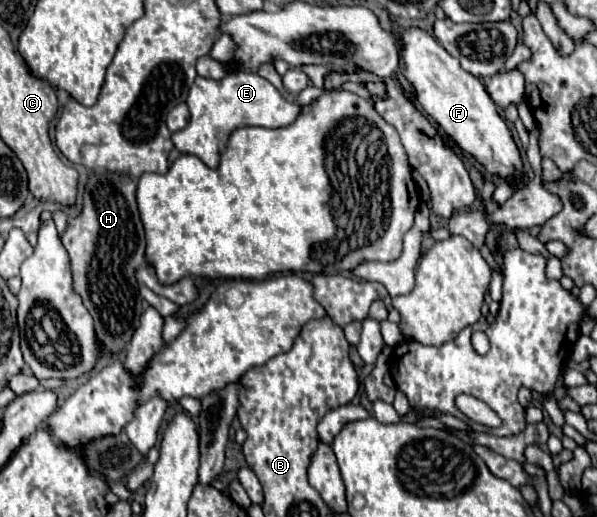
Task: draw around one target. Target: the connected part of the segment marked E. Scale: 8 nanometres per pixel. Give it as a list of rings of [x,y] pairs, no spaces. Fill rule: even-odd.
[[[230,71],[222,85],[220,81],[198,77],[190,89],[188,95],[188,109],[190,109],[190,123],[182,131],[172,133],[172,141],[180,153],[190,153],[202,159],[208,167],[216,167],[220,161],[220,155],[226,149],[228,135],[246,125],[254,127],[288,127],[296,121],[296,117],[302,113],[302,105],[290,103],[284,99],[284,95],[264,77],[258,73],[244,73],[244,71]]]

